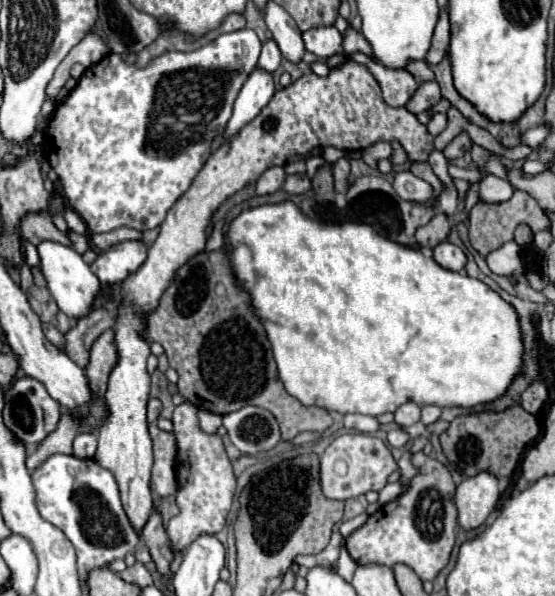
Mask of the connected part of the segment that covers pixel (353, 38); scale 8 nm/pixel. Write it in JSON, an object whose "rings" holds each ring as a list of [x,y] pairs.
{"rings":[[[348,27],[346,37],[344,37],[344,55],[350,55],[354,51],[362,51],[366,55],[372,55],[368,41],[360,33],[356,33],[352,27]]]}

